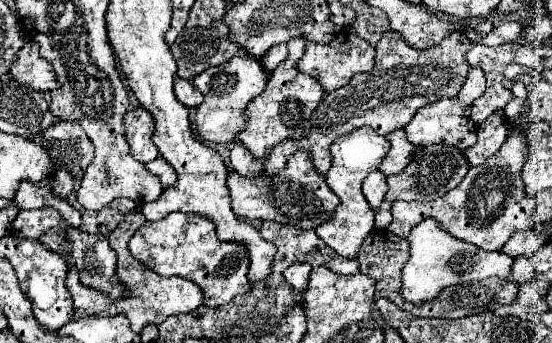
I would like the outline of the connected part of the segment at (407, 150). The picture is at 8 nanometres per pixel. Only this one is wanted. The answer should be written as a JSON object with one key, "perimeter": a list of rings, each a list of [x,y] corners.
{"perimeter":[[[403,129],[389,133],[387,139],[389,139],[389,143],[391,143],[391,149],[389,149],[387,157],[383,159],[383,163],[379,165],[379,171],[385,173],[385,175],[395,175],[395,173],[401,173],[401,171],[409,165],[411,155],[415,153],[415,149],[413,149],[413,145],[405,139]]]}

